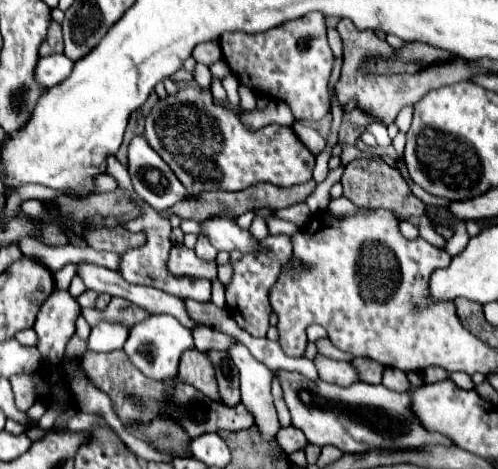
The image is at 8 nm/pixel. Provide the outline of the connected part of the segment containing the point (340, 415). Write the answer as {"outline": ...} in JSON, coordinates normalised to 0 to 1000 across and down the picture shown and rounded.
{"outline":[[[570,787],[550,791],[562,808],[570,855],[586,885],[586,906],[606,915],[614,936],[635,949],[671,949],[691,966],[727,966],[739,957],[831,957],[851,949],[908,949],[884,923],[855,919],[839,893],[827,885],[823,846],[815,838],[795,838],[771,821],[743,817],[707,817],[703,825],[683,825],[655,817],[647,808],[622,812],[602,795],[582,795]]]}

